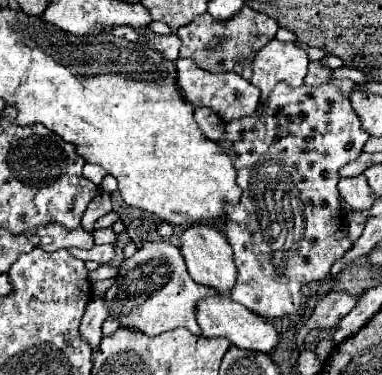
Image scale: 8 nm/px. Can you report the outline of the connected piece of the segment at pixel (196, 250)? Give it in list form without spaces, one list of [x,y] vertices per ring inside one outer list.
[[[194,224],[192,228],[188,228],[182,236],[180,250],[186,260],[188,272],[196,284],[210,286],[218,294],[228,294],[232,290],[232,286],[236,284],[236,276],[238,276],[238,270],[232,260],[232,248],[230,248],[228,240],[224,238],[224,234],[220,234],[214,226],[208,228],[208,224]]]

